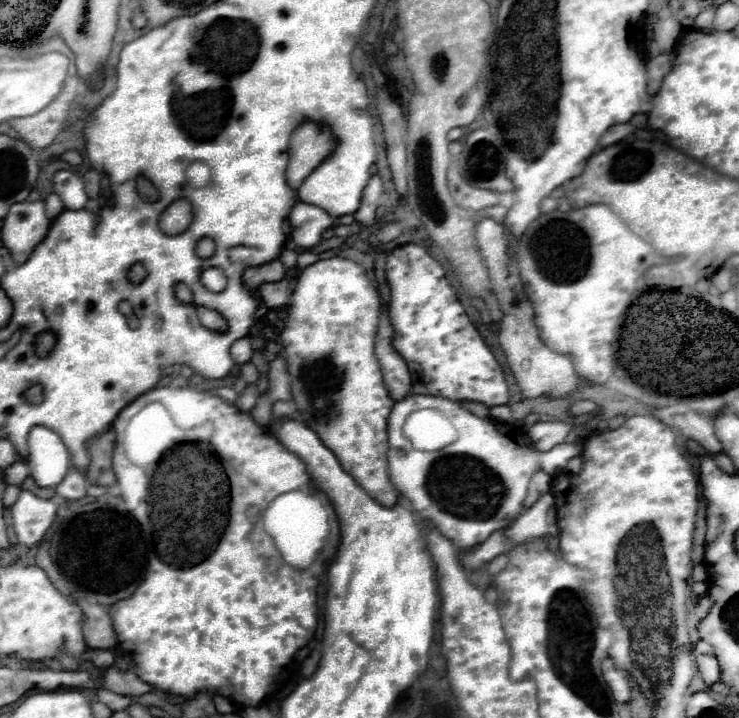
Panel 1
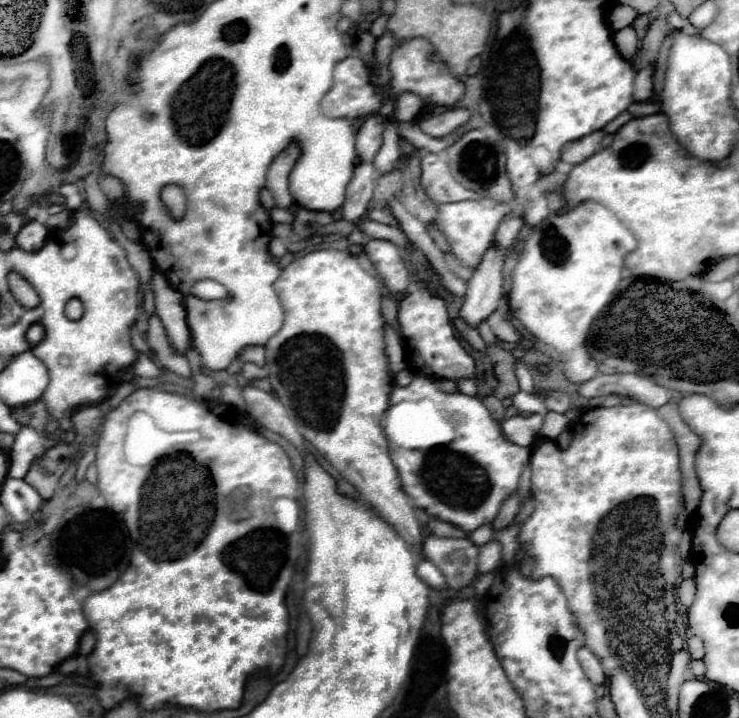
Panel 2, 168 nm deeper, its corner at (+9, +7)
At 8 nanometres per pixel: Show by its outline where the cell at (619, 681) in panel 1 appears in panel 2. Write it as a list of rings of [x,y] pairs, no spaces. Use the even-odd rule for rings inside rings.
[[[580,647],[580,649],[578,649],[578,661],[580,661],[580,665],[582,665],[586,677],[588,677],[594,685],[602,685],[602,683],[606,681],[604,671],[602,671],[602,665],[600,665],[598,657],[596,657],[590,649]]]

